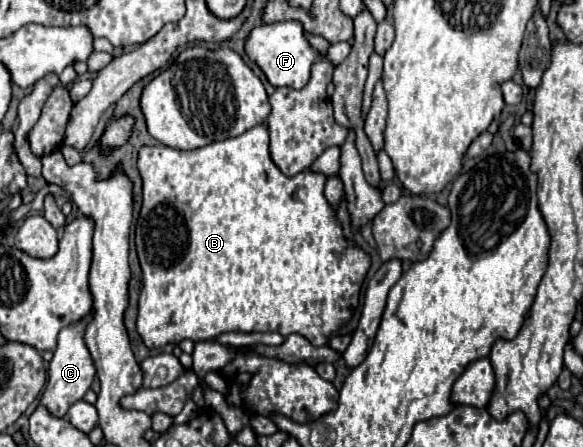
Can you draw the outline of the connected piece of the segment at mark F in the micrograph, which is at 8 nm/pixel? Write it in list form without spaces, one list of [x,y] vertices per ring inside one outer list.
[[[296,20],[288,22],[274,22],[274,24],[262,24],[254,28],[246,40],[246,52],[250,60],[254,60],[272,86],[290,86],[290,88],[302,88],[310,80],[310,68],[320,56],[316,48],[310,46],[308,38],[304,36],[304,26]]]

